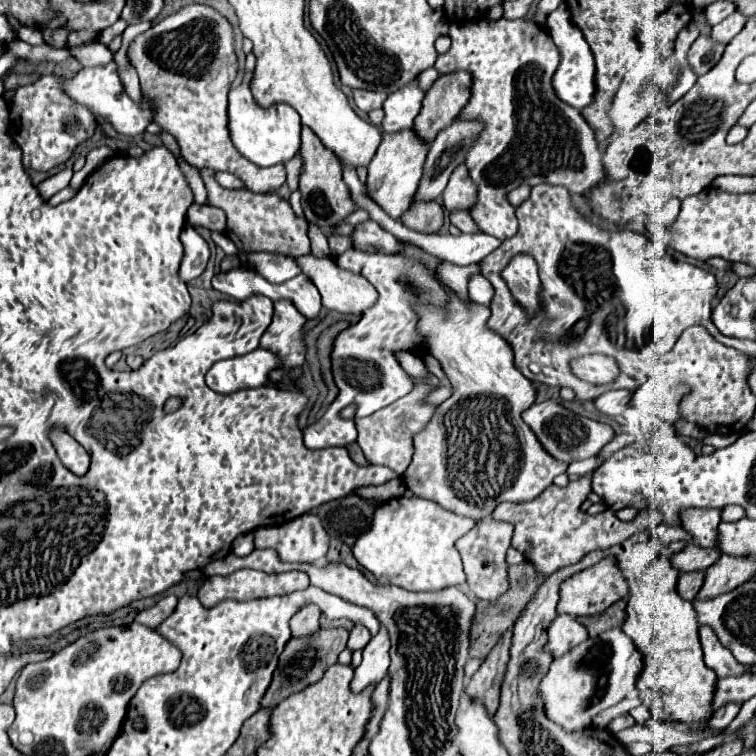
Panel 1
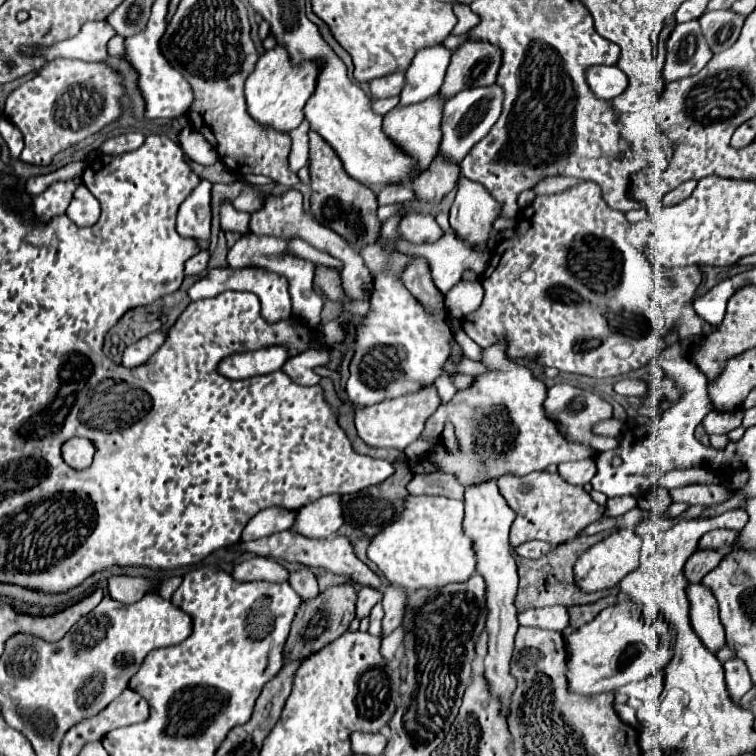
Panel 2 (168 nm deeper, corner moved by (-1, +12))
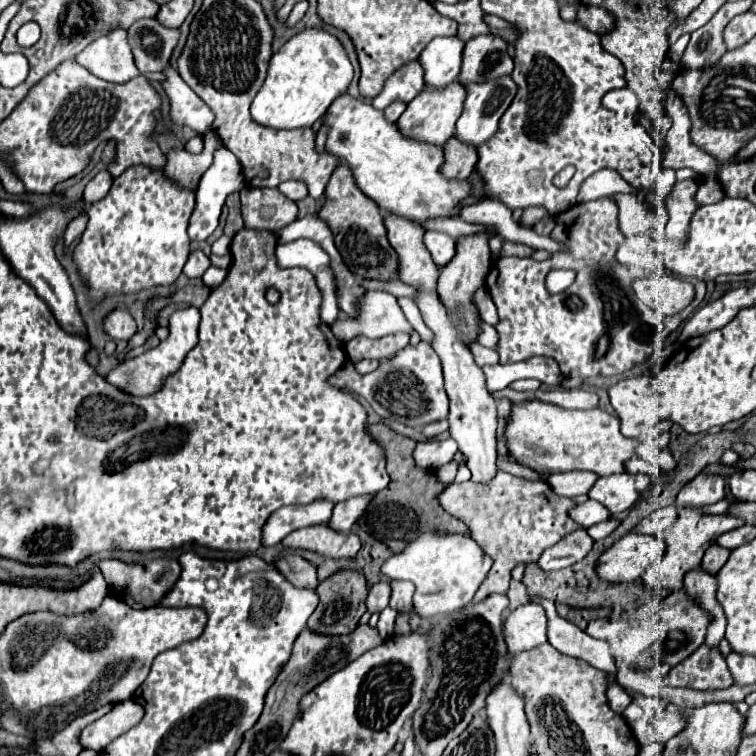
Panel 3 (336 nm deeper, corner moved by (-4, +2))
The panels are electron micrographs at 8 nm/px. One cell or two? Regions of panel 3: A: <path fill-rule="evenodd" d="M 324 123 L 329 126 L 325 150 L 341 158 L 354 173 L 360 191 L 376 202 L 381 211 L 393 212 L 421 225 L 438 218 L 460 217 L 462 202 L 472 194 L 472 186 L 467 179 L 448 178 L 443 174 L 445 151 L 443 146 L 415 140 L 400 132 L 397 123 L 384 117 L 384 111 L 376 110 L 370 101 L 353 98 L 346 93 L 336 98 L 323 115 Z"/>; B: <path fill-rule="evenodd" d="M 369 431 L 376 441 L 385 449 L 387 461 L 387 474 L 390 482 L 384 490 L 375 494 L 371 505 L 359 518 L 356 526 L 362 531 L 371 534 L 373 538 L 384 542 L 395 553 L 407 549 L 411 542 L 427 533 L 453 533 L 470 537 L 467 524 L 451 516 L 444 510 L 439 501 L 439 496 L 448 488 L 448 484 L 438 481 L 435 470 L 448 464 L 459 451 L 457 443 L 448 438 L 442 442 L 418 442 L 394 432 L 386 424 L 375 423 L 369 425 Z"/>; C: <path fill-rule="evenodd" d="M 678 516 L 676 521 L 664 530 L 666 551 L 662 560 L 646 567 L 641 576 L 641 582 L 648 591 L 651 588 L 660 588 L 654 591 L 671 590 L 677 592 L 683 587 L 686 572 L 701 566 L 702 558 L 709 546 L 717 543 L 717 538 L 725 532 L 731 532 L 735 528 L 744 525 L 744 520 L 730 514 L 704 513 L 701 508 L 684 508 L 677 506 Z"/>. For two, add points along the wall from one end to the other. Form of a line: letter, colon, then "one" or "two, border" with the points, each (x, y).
A: one
B: two, border (417, 443), (412, 453), (414, 461), (419, 466), (433, 471)
C: one

